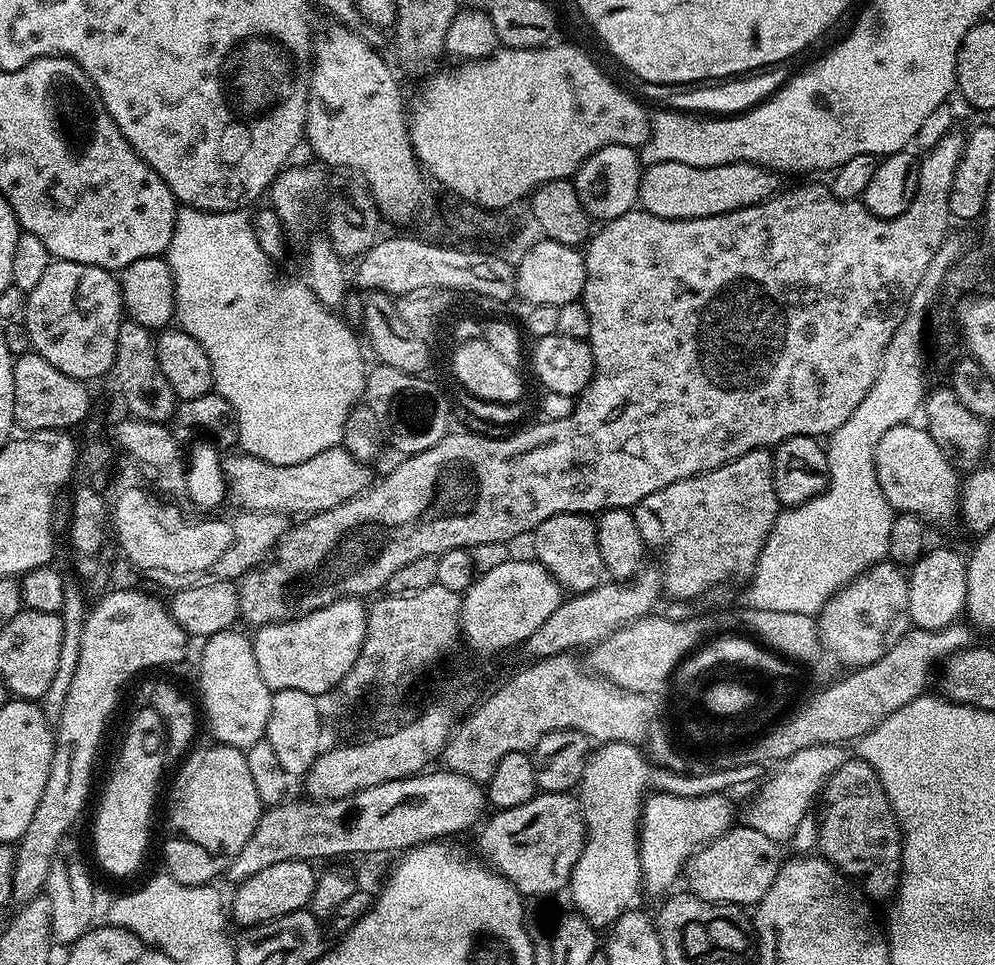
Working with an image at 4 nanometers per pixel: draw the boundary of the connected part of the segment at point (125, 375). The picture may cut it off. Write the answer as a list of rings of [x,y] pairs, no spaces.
[[[127,318],[121,320],[118,330],[115,376],[120,383],[118,392],[125,396],[127,411],[135,419],[167,425],[175,417],[178,401],[170,382],[166,382],[166,374],[162,374],[162,366],[158,366],[153,333]]]

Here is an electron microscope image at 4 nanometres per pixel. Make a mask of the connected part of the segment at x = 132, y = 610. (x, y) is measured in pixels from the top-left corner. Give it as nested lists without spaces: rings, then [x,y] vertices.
[[[132,588],[109,590],[91,605],[84,619],[82,650],[66,706],[54,724],[54,743],[50,774],[46,790],[34,809],[34,818],[26,826],[26,834],[15,845],[12,862],[12,897],[16,902],[33,900],[44,892],[44,883],[50,874],[50,862],[58,846],[69,835],[76,819],[88,804],[92,792],[92,771],[96,768],[96,755],[108,728],[108,719],[120,700],[120,691],[131,676],[143,668],[156,668],[159,664],[176,664],[184,656],[190,637],[174,619],[169,605],[148,592],[135,592]]]

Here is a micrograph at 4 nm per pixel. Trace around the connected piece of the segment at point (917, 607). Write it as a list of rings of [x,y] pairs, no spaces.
[[[929,547],[924,555],[911,565],[907,578],[910,618],[915,627],[938,630],[957,623],[965,615],[966,560],[954,549]]]

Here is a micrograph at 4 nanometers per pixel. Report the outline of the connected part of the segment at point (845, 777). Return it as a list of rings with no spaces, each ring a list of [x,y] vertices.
[[[859,758],[844,759],[823,787],[823,798],[824,805],[818,808],[819,855],[839,868],[858,888],[860,883],[859,891],[865,897],[868,895],[869,901],[891,901],[900,885],[904,836],[874,766]]]

